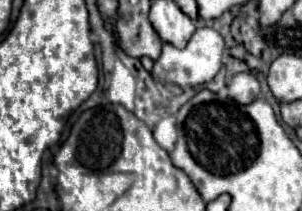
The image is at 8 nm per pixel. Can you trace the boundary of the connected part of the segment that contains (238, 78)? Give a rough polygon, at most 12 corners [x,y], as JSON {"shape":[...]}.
{"shape":[[235,74],[229,82],[229,98],[249,104],[259,96],[253,74]]}

